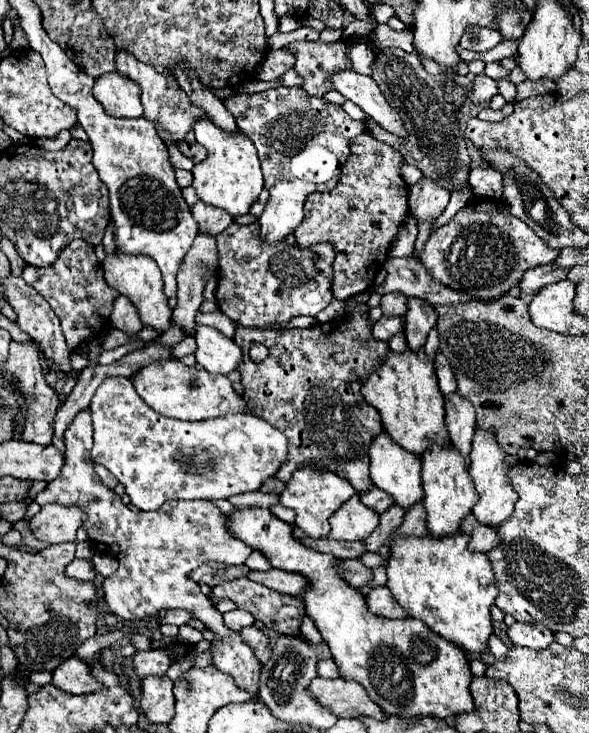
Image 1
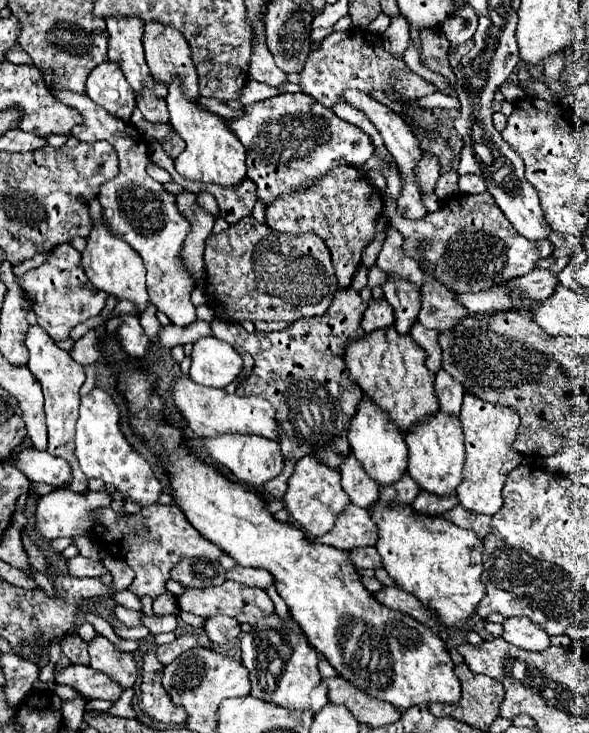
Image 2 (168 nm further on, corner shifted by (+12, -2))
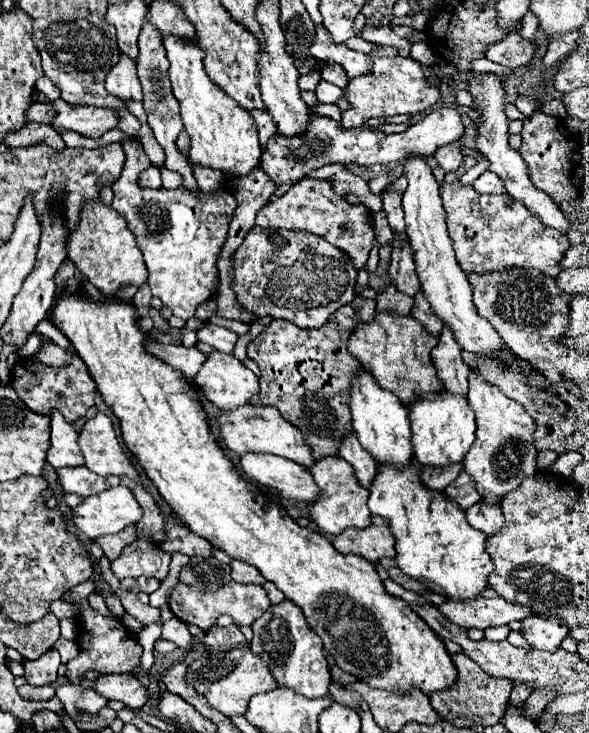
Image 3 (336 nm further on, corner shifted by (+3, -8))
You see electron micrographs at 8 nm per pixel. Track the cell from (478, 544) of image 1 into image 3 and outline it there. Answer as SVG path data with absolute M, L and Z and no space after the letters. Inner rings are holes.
M483 500L473 504L469 510L467 510L467 522L485 532L487 536L499 532L499 528L503 526L503 512L501 512L501 506L499 504L485 504Z

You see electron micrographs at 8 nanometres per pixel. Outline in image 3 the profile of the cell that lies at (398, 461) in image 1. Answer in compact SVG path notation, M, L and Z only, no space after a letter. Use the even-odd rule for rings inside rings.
M361 366L357 376L351 380L349 388L349 408L351 408L351 424L359 436L361 446L373 454L377 462L405 466L413 458L411 448L411 426L409 426L409 410L407 406L389 390L381 388L369 368Z

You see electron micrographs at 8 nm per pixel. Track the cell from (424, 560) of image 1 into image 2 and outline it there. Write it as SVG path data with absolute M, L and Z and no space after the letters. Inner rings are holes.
M378 504L376 512L372 514L380 530L380 538L376 542L376 550L382 556L382 566L388 576L408 594L414 594L426 610L430 610L448 630L460 630L466 626L468 618L474 616L478 602L484 598L486 588L480 580L482 574L482 540L478 540L472 530L458 528L456 524L444 520L442 516L418 516L412 514L410 506L386 506Z

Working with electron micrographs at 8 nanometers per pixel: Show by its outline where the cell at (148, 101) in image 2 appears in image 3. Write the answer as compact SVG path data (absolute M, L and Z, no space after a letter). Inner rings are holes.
M145 16L145 24L143 24L141 36L139 36L139 56L137 56L137 72L139 72L139 80L141 80L141 86L143 86L143 94L145 94L143 106L145 106L145 112L149 116L149 126L153 128L157 142L165 148L165 156L167 156L165 166L169 170L179 172L185 180L183 186L195 192L197 182L193 178L191 166L187 164L187 156L183 156L175 146L177 136L183 130L183 122L181 122L181 116L179 116L179 104L177 104L175 96L171 94L171 82L169 82L167 70L169 70L169 60L165 58L165 48L161 44L161 32L157 32L157 28L153 28L153 24L149 22L149 16Z

